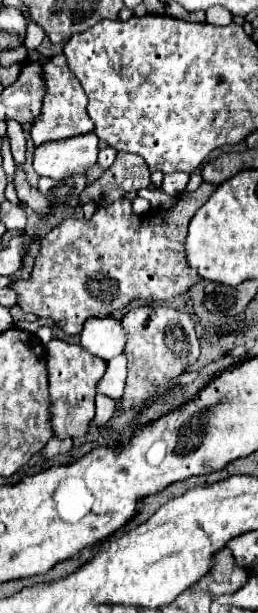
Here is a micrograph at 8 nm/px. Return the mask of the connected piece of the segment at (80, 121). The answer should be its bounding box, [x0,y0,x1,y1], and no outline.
[32,53,94,145]

